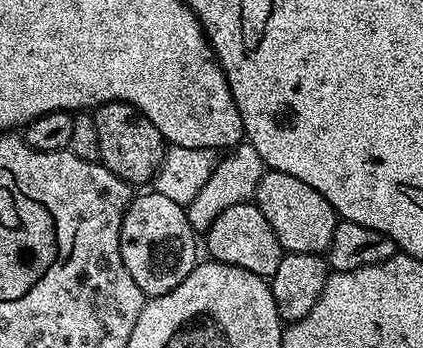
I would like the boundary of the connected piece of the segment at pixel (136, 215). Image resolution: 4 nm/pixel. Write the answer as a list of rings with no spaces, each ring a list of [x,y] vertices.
[[[149,192],[131,197],[120,224],[120,256],[128,276],[136,280],[143,295],[159,298],[184,281],[196,265],[194,238],[196,231],[188,224],[184,207],[168,196]]]

